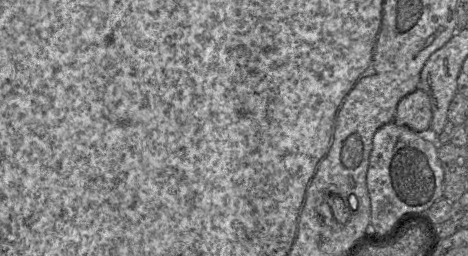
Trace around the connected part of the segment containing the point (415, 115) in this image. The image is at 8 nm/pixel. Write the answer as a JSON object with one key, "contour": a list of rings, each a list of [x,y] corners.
{"contour":[[[417,88],[399,101],[393,122],[418,133],[428,133],[431,120],[430,99],[423,90]]]}

